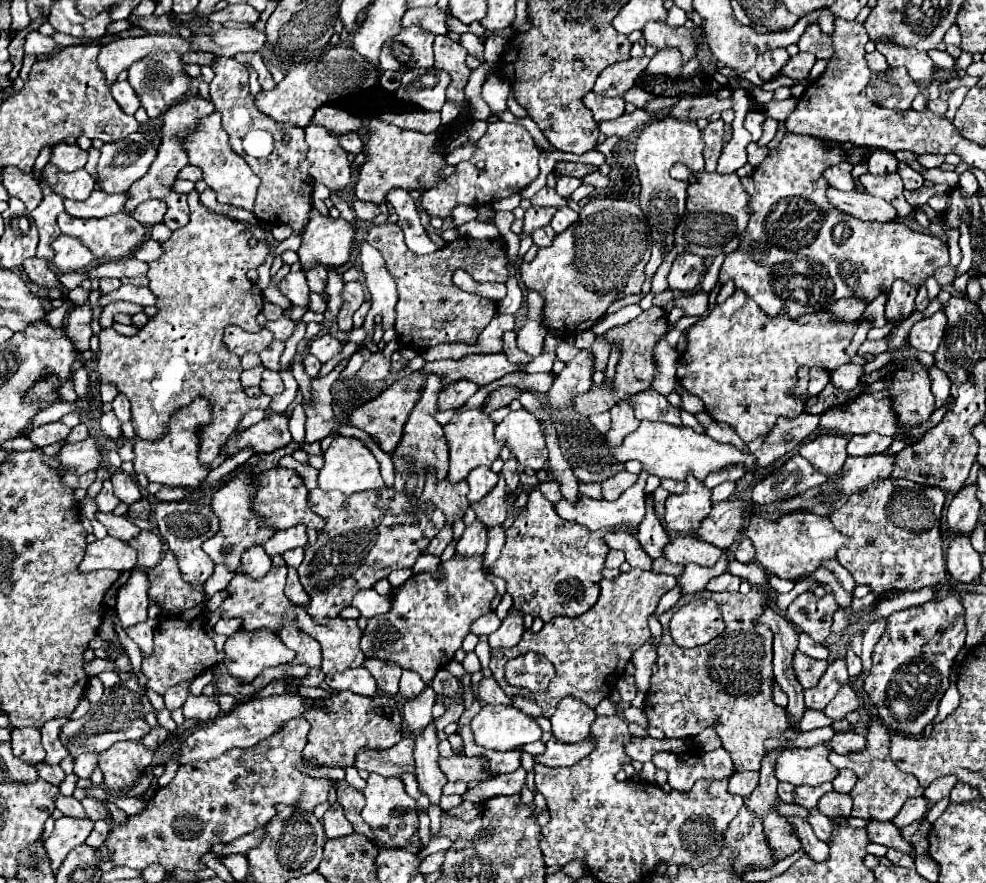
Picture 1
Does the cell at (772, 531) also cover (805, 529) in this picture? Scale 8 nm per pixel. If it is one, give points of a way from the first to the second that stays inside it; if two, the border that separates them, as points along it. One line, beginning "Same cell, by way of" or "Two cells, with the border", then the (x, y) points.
Same cell, by way of (785, 535)

